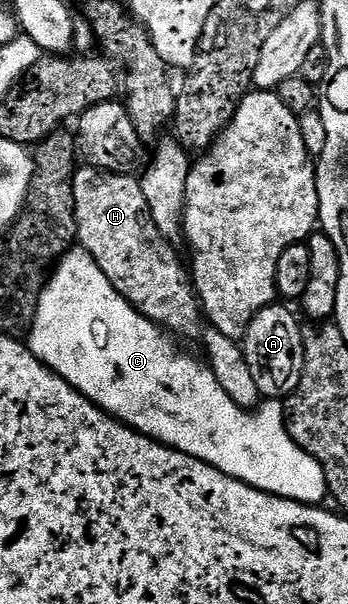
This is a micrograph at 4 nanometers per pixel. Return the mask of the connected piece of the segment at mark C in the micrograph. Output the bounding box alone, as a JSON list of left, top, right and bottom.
[26,246,328,506]

